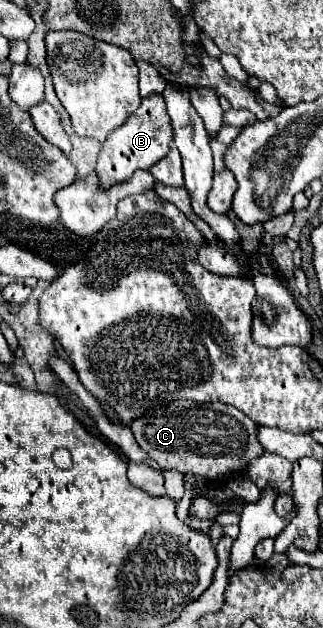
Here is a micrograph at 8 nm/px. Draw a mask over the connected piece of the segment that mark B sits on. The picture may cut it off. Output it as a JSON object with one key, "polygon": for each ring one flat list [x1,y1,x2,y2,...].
{"polygon":[[161,95,145,97,141,107,121,127,111,131,107,141,101,145,95,169,103,187,111,187,117,181,129,179,135,169,149,169,169,153,171,143,173,143,173,127,165,111,165,99,161,99]]}

